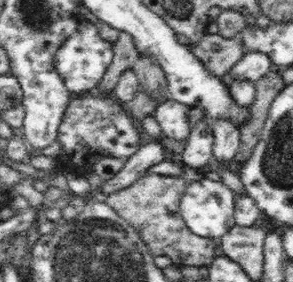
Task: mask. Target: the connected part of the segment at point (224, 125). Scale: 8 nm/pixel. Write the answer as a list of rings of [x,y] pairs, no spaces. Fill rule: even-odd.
[[[217,119],[211,122],[213,130],[213,156],[217,160],[218,165],[224,168],[224,165],[235,159],[241,145],[241,132],[237,128],[236,123],[228,121],[228,119]]]

